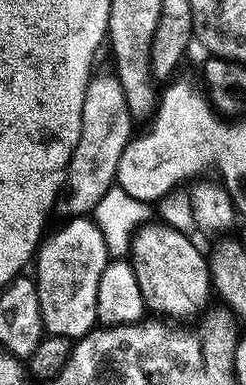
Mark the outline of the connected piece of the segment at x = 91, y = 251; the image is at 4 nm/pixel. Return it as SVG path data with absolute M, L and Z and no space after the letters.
M70 217L63 227L43 238L38 244L38 296L40 297L40 317L46 335L59 335L75 341L98 323L96 313L96 288L100 285L100 273L104 273L108 262L108 252L104 233L90 217Z

